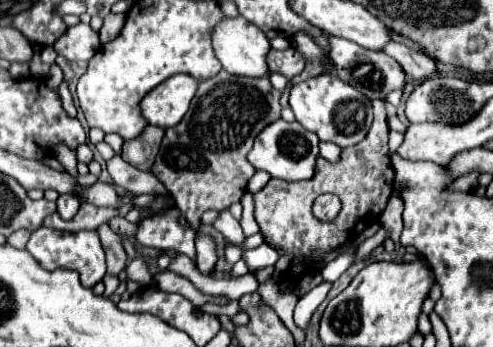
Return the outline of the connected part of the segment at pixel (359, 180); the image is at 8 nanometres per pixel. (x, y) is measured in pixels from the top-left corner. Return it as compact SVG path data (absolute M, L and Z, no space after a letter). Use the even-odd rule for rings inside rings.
M382 99L372 101L374 123L358 145L344 147L340 161L330 163L318 159L316 175L304 183L288 183L282 179L270 179L266 187L254 193L256 203L256 223L272 249L290 259L290 267L284 275L286 283L296 285L304 275L314 271L316 259L330 251L340 249L348 239L356 239L358 233L380 219L392 189L394 189L394 169L390 163L388 151L388 121L386 121L386 103ZM322 193L334 193L342 201L342 209L334 221L316 219L312 213L312 203Z

